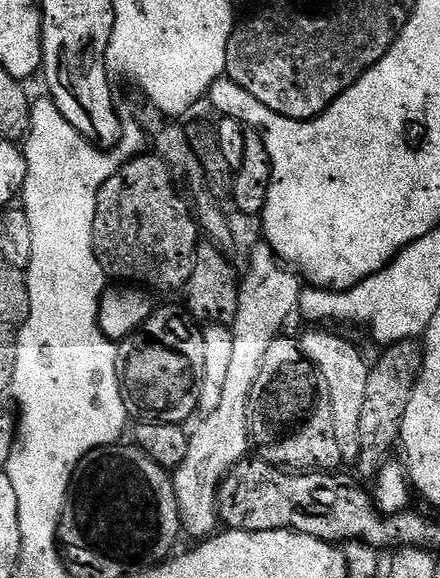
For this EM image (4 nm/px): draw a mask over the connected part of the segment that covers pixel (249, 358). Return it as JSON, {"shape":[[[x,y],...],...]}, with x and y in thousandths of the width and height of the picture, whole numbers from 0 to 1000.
{"shape":[[[609,419],[591,420],[568,433],[566,465],[552,471],[552,483],[545,486],[543,536],[525,562],[534,600],[498,704],[473,715],[448,742],[436,742],[425,792],[416,792],[411,804],[391,818],[418,926],[441,927],[441,936],[448,938],[495,919],[493,849],[502,844],[511,822],[559,794],[564,782],[557,780],[568,780],[570,775],[570,668],[580,668],[580,654],[589,654],[589,640],[598,637],[598,619],[607,619],[616,592],[641,580],[639,566],[645,564],[657,540],[675,540],[680,509],[689,497],[684,479],[630,443],[620,427]]]}

